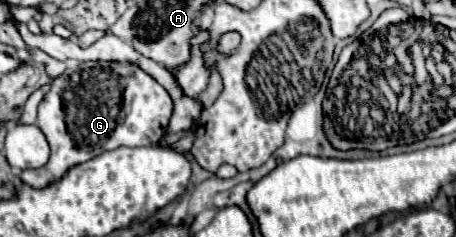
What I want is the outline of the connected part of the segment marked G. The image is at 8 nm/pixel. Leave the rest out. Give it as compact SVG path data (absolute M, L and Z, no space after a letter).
M84 61L78 63L74 69L66 69L60 77L52 81L50 91L42 99L38 107L38 127L46 135L52 155L50 161L40 169L26 169L20 173L20 179L32 187L44 187L56 179L60 179L72 165L84 163L104 151L112 151L116 147L128 145L158 145L160 139L166 135L168 121L172 115L172 99L168 91L156 83L146 71L142 71L134 63L118 63L118 61Z

